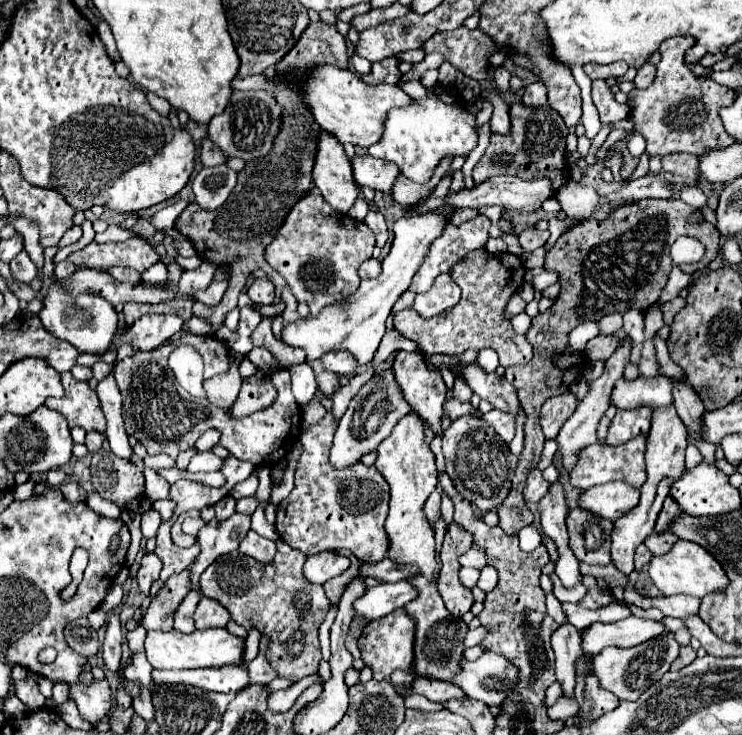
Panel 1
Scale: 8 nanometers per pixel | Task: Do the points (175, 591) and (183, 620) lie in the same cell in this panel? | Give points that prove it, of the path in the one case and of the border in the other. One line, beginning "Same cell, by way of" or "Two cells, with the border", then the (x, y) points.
Two cells, with the border (174, 629), (175, 612), (177, 611), (177, 608), (181, 605), (181, 602), (185, 599), (185, 596), (190, 592), (190, 589), (192, 589)

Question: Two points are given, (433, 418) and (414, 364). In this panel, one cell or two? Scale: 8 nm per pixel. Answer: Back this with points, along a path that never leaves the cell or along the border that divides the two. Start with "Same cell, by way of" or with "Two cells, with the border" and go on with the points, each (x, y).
Same cell, by way of (432, 397), (412, 374)

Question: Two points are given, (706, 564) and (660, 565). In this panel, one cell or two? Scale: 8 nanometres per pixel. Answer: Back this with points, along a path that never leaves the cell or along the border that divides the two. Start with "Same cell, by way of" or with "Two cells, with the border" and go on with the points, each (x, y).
Same cell, by way of (683, 570)

